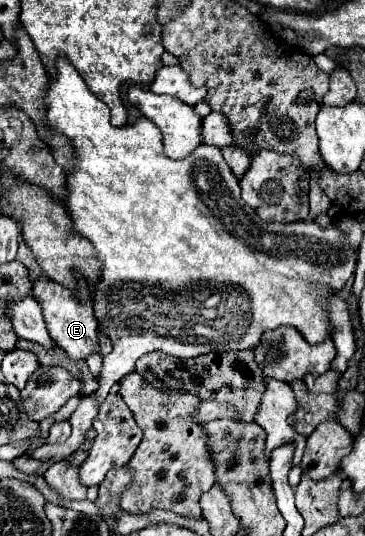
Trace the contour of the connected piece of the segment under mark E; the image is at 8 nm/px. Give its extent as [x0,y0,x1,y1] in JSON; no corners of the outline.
[34,280,98,360]

